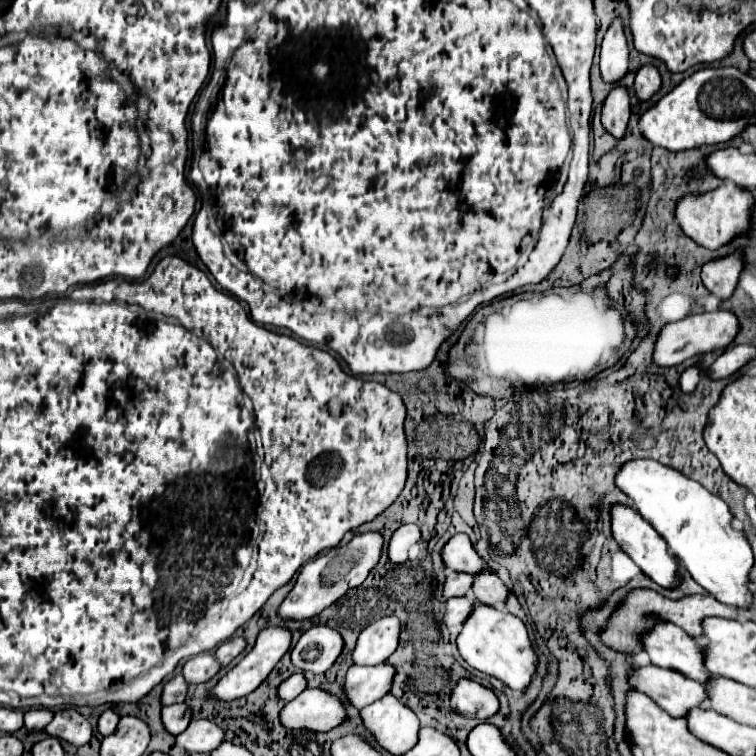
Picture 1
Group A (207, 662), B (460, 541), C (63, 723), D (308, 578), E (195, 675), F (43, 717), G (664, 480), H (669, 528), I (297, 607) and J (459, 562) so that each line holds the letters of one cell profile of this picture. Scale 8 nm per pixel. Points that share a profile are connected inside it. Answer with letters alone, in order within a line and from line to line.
A E
B J
C
D I
F
G H

